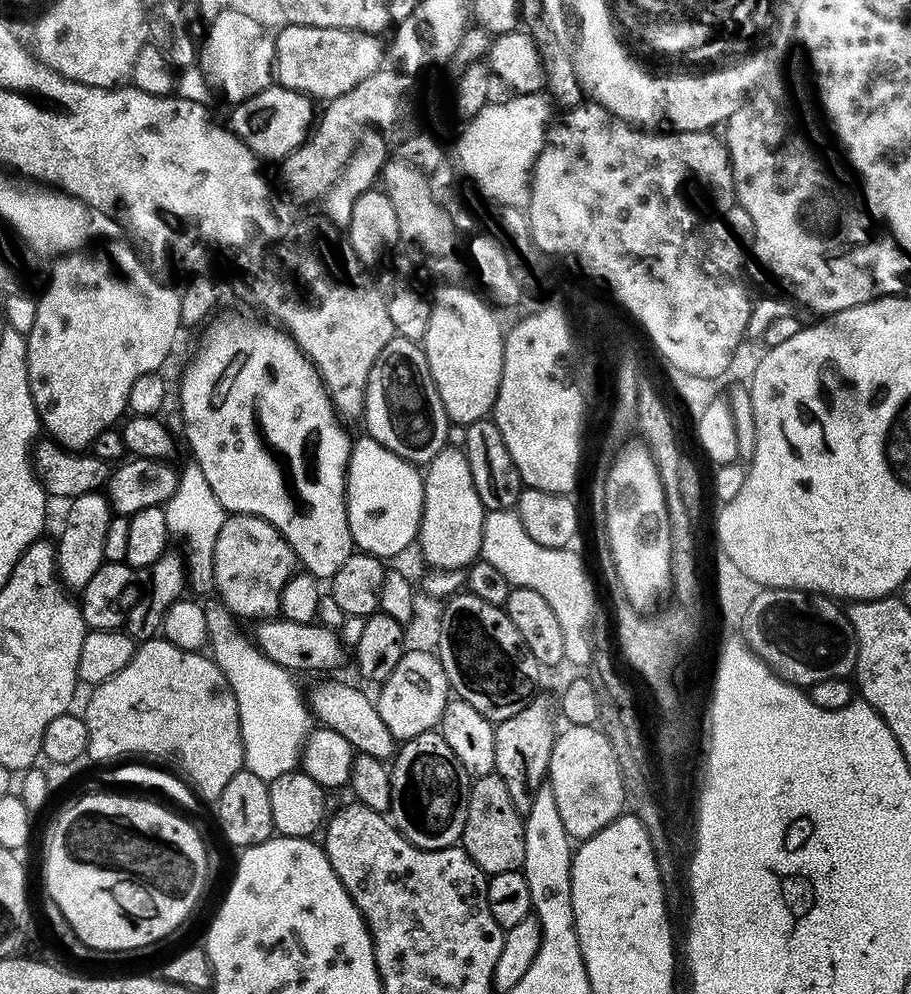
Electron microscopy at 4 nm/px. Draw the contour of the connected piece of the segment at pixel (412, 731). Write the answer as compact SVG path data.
M412 647L405 650L402 658L398 658L398 666L394 666L390 678L379 685L377 692L380 693L375 694L374 701L378 715L397 742L433 731L439 725L450 699L446 670L442 670L435 651L423 652Z

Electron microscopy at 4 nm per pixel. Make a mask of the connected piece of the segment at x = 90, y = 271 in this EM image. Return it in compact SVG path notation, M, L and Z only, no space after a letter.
M120 238L113 239L108 252L92 252L93 250L81 250L69 252L55 257L52 264L52 273L48 276L48 285L44 288L40 300L35 301L31 321L27 325L24 336L24 367L28 388L28 398L32 401L32 411L36 413L39 427L49 432L51 439L65 450L82 450L91 445L93 437L105 431L116 419L119 421L126 412L126 401L130 386L140 377L157 371L156 367L164 360L164 343L168 340L168 323L174 320L174 309L178 304L178 292L174 287L167 288L161 277L148 267L142 259L141 253L131 243L123 244Z

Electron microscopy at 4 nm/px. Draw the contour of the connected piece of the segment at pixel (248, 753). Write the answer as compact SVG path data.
M209 603L204 613L210 655L222 674L226 674L226 682L230 682L230 690L234 690L234 698L238 702L240 733L244 743L244 768L266 781L278 778L278 774L293 771L299 765L304 739L314 724L305 693L300 693L288 669L270 662L251 641L246 642L234 634L228 624L229 613L223 604Z

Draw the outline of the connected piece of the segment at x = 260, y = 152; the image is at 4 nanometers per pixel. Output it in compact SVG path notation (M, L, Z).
M269 86L254 94L249 100L239 101L232 112L232 130L250 146L263 161L283 161L296 148L301 148L314 131L318 120L318 108L313 97L289 88Z

